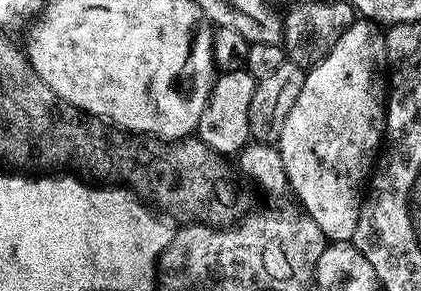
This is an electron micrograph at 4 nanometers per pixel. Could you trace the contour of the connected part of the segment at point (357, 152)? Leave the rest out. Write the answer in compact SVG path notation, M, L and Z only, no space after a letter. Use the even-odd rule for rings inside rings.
M363 17L357 18L356 22L348 26L346 33L342 33L342 37L338 37L338 45L334 45L334 49L330 49L328 56L316 66L307 68L304 84L302 85L302 93L298 93L298 101L294 101L294 109L290 109L290 113L286 113L286 125L282 125L278 150L282 157L282 165L286 169L288 187L290 191L293 191L300 198L300 203L304 206L301 207L303 214L313 219L318 225L318 229L322 229L325 240L333 243L346 243L354 237L354 229L358 229L362 188L365 186L366 180L377 162L378 152L382 147L384 112L386 110L386 52L384 50L384 37L385 32L377 24Z

